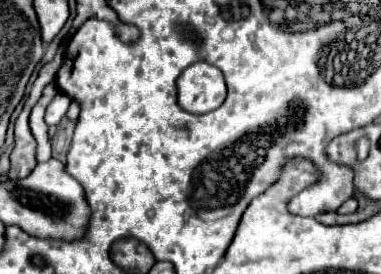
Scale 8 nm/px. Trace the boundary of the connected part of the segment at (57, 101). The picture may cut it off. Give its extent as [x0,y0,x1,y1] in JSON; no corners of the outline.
[45,92,69,126]

